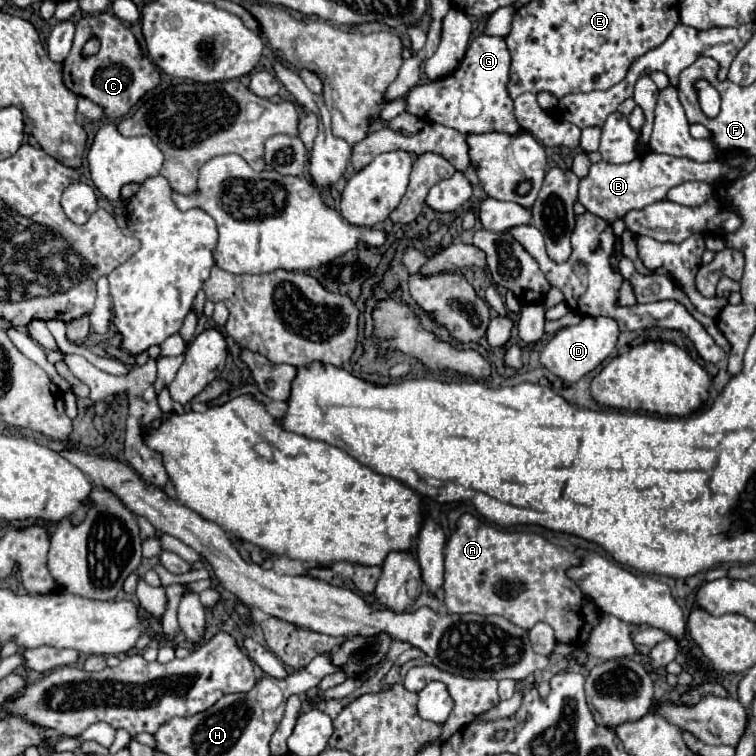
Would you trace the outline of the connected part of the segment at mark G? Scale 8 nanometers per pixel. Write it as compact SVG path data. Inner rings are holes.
M477 36L469 48L465 58L461 60L459 68L435 82L417 84L405 98L405 112L425 118L435 124L443 124L449 128L459 130L461 134L487 134L487 132L505 132L509 136L517 136L521 132L521 126L513 114L513 100L507 94L507 82L509 82L509 50L503 38L499 36ZM463 92L473 92L481 102L481 112L473 118L467 118L461 114L461 98Z

